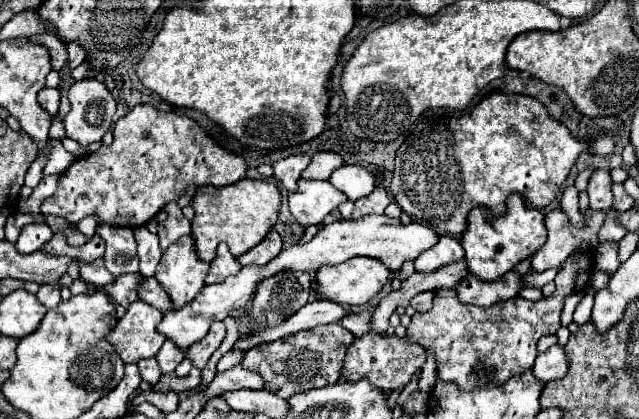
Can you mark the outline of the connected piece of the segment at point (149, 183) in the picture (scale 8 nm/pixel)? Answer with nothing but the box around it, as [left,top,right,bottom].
[42,103,246,227]

